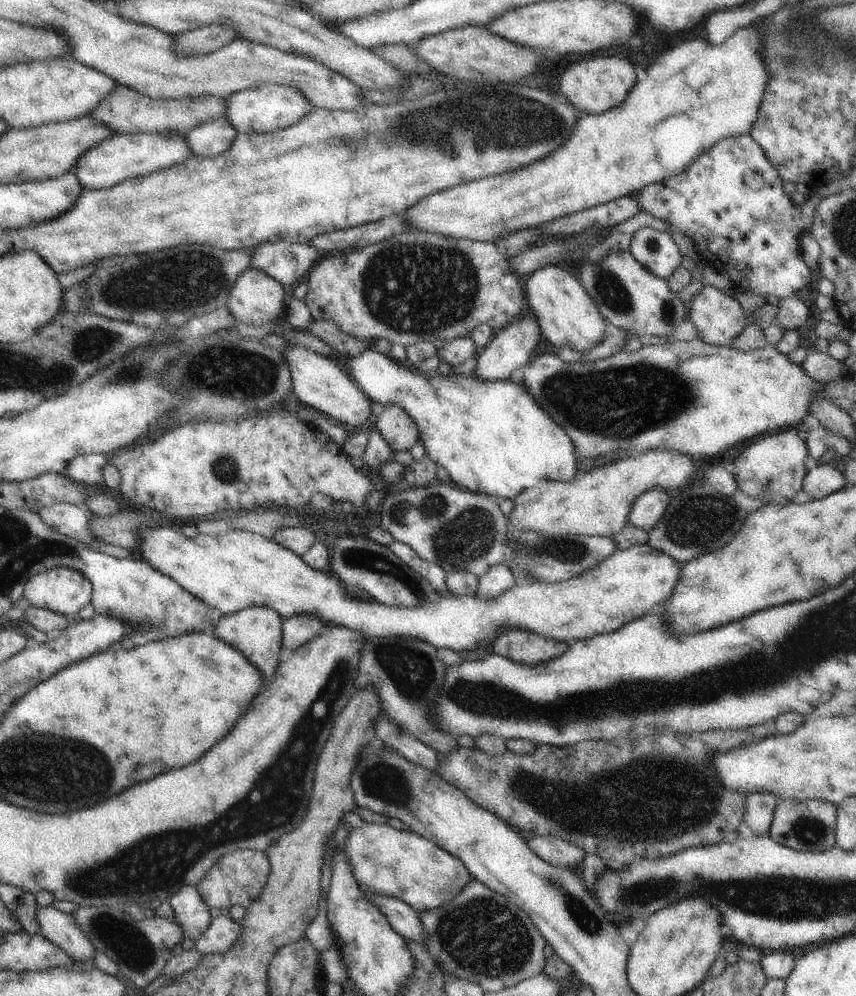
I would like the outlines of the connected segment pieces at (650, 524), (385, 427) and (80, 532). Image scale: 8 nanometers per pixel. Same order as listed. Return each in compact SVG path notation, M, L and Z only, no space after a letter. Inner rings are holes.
M660 488L643 492L632 505L628 524L650 533L664 516L670 500L670 494Z
M399 404L386 405L377 412L377 430L388 441L394 454L409 450L421 434L416 421Z
M56 503L50 505L49 507L41 508L36 513L39 514L39 517L44 521L44 524L47 524L53 530L57 530L59 533L66 535L67 537L73 538L78 542L84 543L85 545L92 546L94 540L100 541L93 537L90 528L90 520L94 518L92 512L88 510L88 507L82 505L75 505L72 503Z

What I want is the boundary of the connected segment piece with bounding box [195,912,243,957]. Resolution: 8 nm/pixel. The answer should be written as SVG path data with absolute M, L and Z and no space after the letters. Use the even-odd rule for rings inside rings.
M216 913L204 936L195 942L195 948L203 957L223 955L233 944L236 944L242 932L242 925L232 921L227 913Z

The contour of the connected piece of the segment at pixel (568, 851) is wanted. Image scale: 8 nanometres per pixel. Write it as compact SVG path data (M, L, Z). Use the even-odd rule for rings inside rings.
M533 833L525 835L530 848L548 864L575 870L582 868L587 857L587 852L583 848L552 835L538 836Z

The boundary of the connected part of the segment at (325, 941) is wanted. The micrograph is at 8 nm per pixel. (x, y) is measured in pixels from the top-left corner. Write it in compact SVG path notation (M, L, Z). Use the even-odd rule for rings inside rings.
M328 870L328 872L324 874L324 878L322 878L322 890L324 890L324 895L320 896L320 900L318 900L318 914L305 932L305 937L319 952L330 948L330 946L333 945L334 938L334 935L329 929L329 920L327 919L328 886L331 886L330 870Z

